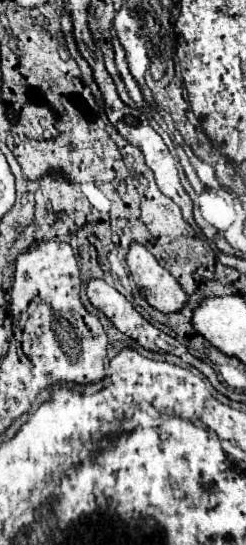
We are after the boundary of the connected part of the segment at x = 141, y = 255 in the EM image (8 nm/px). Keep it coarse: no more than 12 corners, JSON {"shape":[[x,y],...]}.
{"shape":[[134,241],[126,263],[142,297],[162,313],[186,293],[144,245]]}

